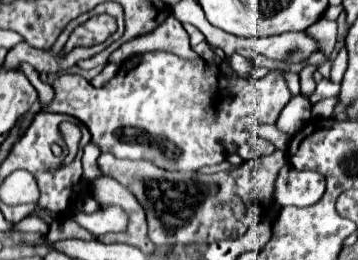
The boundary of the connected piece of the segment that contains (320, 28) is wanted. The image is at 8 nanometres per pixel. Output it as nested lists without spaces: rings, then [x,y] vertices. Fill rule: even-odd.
[[[320,19],[316,25],[312,25],[308,31],[306,31],[316,43],[318,43],[318,51],[326,57],[330,57],[332,49],[336,44],[336,21],[326,21],[326,19]]]

